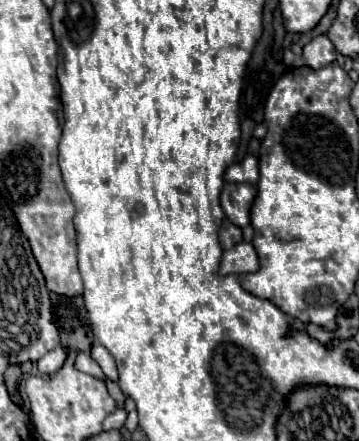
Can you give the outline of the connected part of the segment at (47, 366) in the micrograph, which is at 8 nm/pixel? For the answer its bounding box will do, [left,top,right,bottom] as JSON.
[38,345,70,373]

